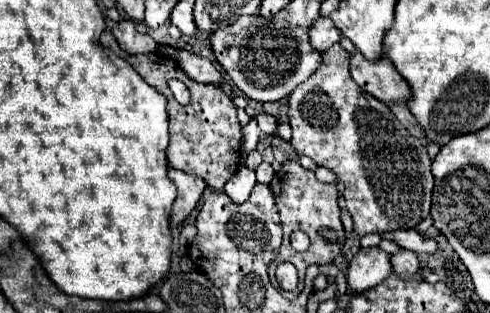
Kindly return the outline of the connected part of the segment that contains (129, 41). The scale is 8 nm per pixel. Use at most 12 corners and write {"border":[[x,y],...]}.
{"border":[[131,19],[111,29],[119,47],[129,54],[154,53],[159,47],[139,33]]}

